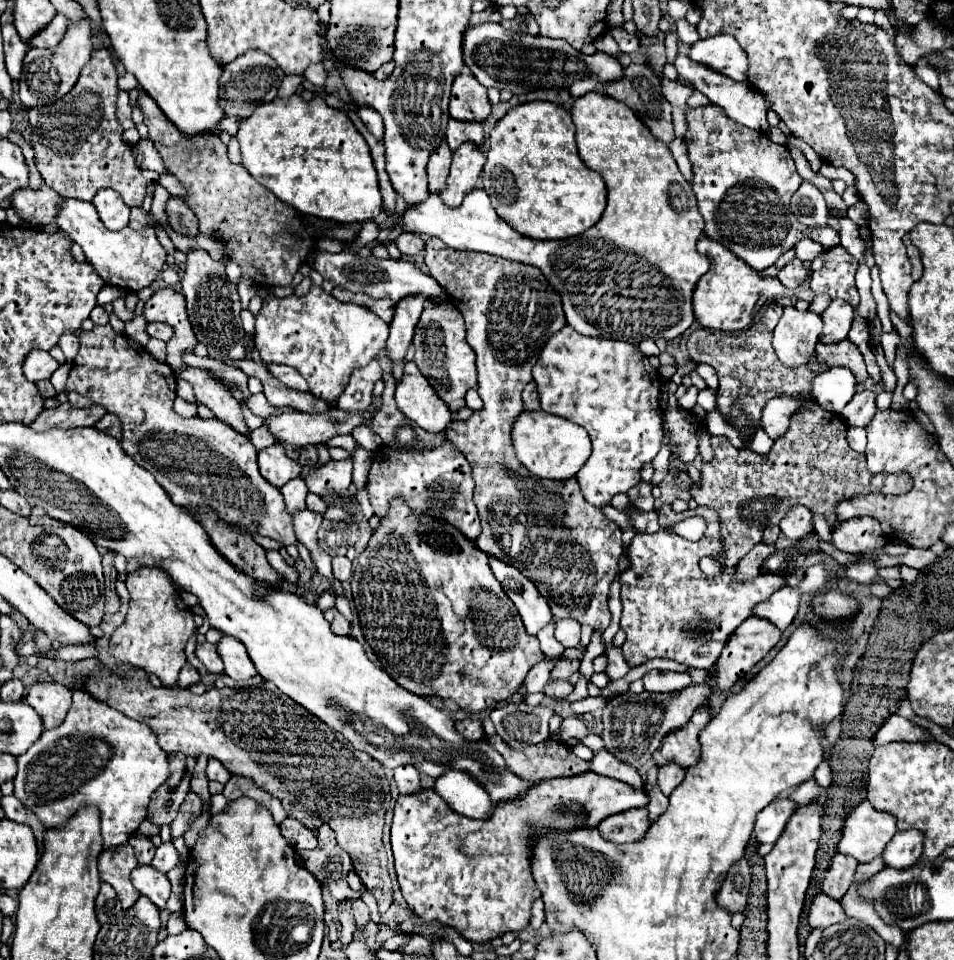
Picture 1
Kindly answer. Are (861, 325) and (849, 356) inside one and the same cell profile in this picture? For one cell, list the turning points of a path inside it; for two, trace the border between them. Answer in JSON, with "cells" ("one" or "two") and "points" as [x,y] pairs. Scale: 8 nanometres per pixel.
{"cells":"two","points":[[847,339],[860,349],[869,375]]}

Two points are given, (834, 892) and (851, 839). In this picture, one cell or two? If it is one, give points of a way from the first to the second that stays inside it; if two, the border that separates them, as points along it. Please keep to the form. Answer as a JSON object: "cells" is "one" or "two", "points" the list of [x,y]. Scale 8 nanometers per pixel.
{"cells":"two","points":[[837,853],[853,856],[859,863]]}

